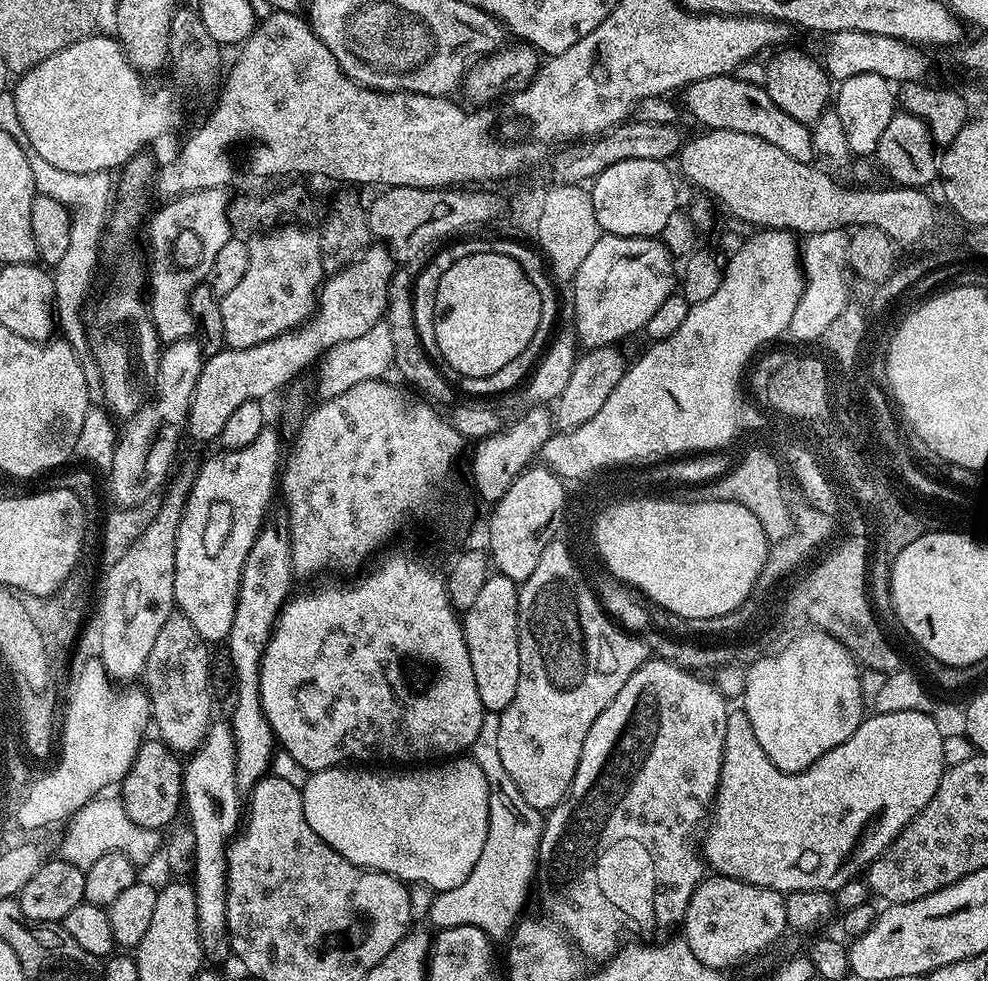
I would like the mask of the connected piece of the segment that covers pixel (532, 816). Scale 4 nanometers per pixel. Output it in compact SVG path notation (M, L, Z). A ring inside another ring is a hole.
M485 712L484 721L482 722L482 730L478 730L478 738L474 738L470 749L471 759L478 762L478 766L482 766L482 774L486 774L486 786L490 790L490 818L488 819L488 833L486 834L486 846L482 846L482 858L478 858L474 870L470 874L470 878L466 878L466 882L462 882L462 886L454 886L454 890L446 890L445 892L435 893L431 898L432 905L428 908L428 920L433 924L433 929L439 930L449 928L450 926L474 926L478 930L482 930L493 938L499 936L507 937L512 929L516 927L517 920L521 919L522 913L525 911L524 903L528 900L528 891L531 893L534 888L534 881L538 876L538 861L540 859L540 839L542 838L542 830L544 829L544 816L534 806L530 806L530 802L526 802L526 798L522 798L522 794L518 794L518 786L514 786L514 778L510 778L510 774L506 774L506 766L502 766L502 757L498 751L498 726L500 725L500 717L495 712Z

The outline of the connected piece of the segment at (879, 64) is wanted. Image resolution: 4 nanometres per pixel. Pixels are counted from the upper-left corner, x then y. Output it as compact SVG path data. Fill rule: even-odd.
M834 32L827 37L822 67L833 81L839 82L854 74L878 74L889 82L920 80L928 72L928 60L921 47L906 40L890 38L882 34L865 32Z

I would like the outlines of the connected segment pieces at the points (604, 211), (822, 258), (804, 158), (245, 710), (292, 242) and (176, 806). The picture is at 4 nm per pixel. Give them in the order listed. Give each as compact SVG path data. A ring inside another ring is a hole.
M627 160L614 162L614 166L602 170L602 174L598 174L590 184L594 214L601 233L659 237L670 214L678 210L676 184L668 173L668 167L667 163L658 160Z
M835 228L825 232L816 232L799 245L800 266L804 270L804 289L798 298L798 304L794 306L794 316L791 318L789 328L789 333L794 334L794 338L798 342L819 341L826 332L826 326L830 326L830 322L834 322L834 318L838 318L838 314L842 314L842 310L850 303L850 296L848 296L848 276L850 277L848 238L849 233L845 229Z
M736 74L702 78L683 89L684 104L688 112L704 124L705 129L738 130L738 134L754 134L754 138L762 138L762 142L770 142L770 146L778 146L790 158L798 158L798 162L813 163L812 130L809 125L790 118L786 110L778 110L763 86L740 80Z
M265 523L260 533L254 538L254 546L250 546L250 554L246 554L246 562L242 566L242 578L238 586L238 602L234 606L234 623L230 626L230 634L226 641L226 655L232 662L234 673L234 697L236 705L232 708L230 723L234 742L236 743L236 777L241 790L250 790L263 776L269 775L272 764L272 751L277 751L276 736L272 733L270 722L265 718L260 701L260 663L268 645L268 639L276 629L276 620L280 612L293 595L292 580L292 555L290 554L290 538L288 537L287 523Z
M277 226L271 230L265 231L256 241L248 244L248 253L250 254L250 266L246 266L246 275L238 282L238 286L234 286L234 290L230 290L230 294L219 297L220 309L222 310L222 330L224 331L224 343L229 348L249 348L250 346L258 346L262 342L266 342L270 338L280 336L284 332L290 331L292 328L299 328L309 316L313 315L316 310L316 302L320 285L325 279L326 273L322 266L322 250L320 249L320 238L315 231L307 232L304 228L284 228L288 226Z
M159 738L145 739L141 744L130 770L124 775L124 779L118 788L119 799L123 801L126 814L130 816L140 827L148 827L164 830L164 827L176 816L176 811L181 811L184 798L184 769L182 760L176 752L168 748Z

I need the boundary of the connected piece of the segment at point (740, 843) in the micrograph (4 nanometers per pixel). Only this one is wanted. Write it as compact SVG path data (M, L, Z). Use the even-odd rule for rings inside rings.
M917 709L914 710L900 710L897 713L880 713L865 715L864 720L858 726L858 730L854 730L854 734L850 738L846 738L846 742L842 742L842 746L834 746L834 750L830 750L826 754L822 754L822 758L818 758L818 762L811 764L806 770L801 772L783 772L778 770L778 766L774 766L774 762L770 762L770 758L766 754L766 750L762 750L762 745L758 743L758 738L754 734L754 726L750 726L750 718L743 712L743 710L729 711L726 718L726 746L722 750L722 774L720 775L720 787L716 789L716 799L710 809L710 819L706 824L706 831L702 836L702 855L706 861L707 867L711 869L713 873L729 876L730 878L738 878L742 882L750 882L754 886L766 886L770 890L778 890L785 894L789 892L797 892L798 890L826 890L835 894L846 882L850 882L857 875L859 870L866 870L874 861L880 856L883 856L884 851L894 843L898 837L900 837L900 831L911 822L911 820L924 809L926 802L930 802L930 798L934 798L934 794L938 790L938 782L942 782L942 774L944 773L946 763L943 756L943 742L945 739L945 733L940 733L940 728L936 725L935 715L927 712L920 712Z

